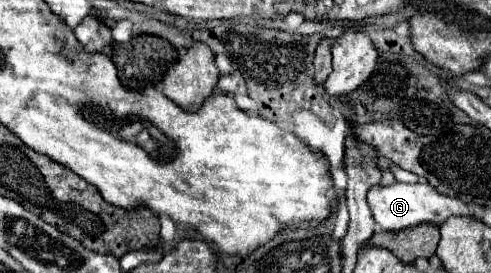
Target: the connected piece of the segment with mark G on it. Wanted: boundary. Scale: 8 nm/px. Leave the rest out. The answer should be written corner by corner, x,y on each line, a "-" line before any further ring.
395,182
393,186
385,186
385,188
383,186
373,186
369,190
367,200
369,200
369,206
373,210
375,222
383,230
405,230
405,228
419,226
419,224
441,226
449,216
469,216
469,218
475,218
473,210
469,210
465,202
439,194
427,182
417,182
417,184
399,184
399,182

